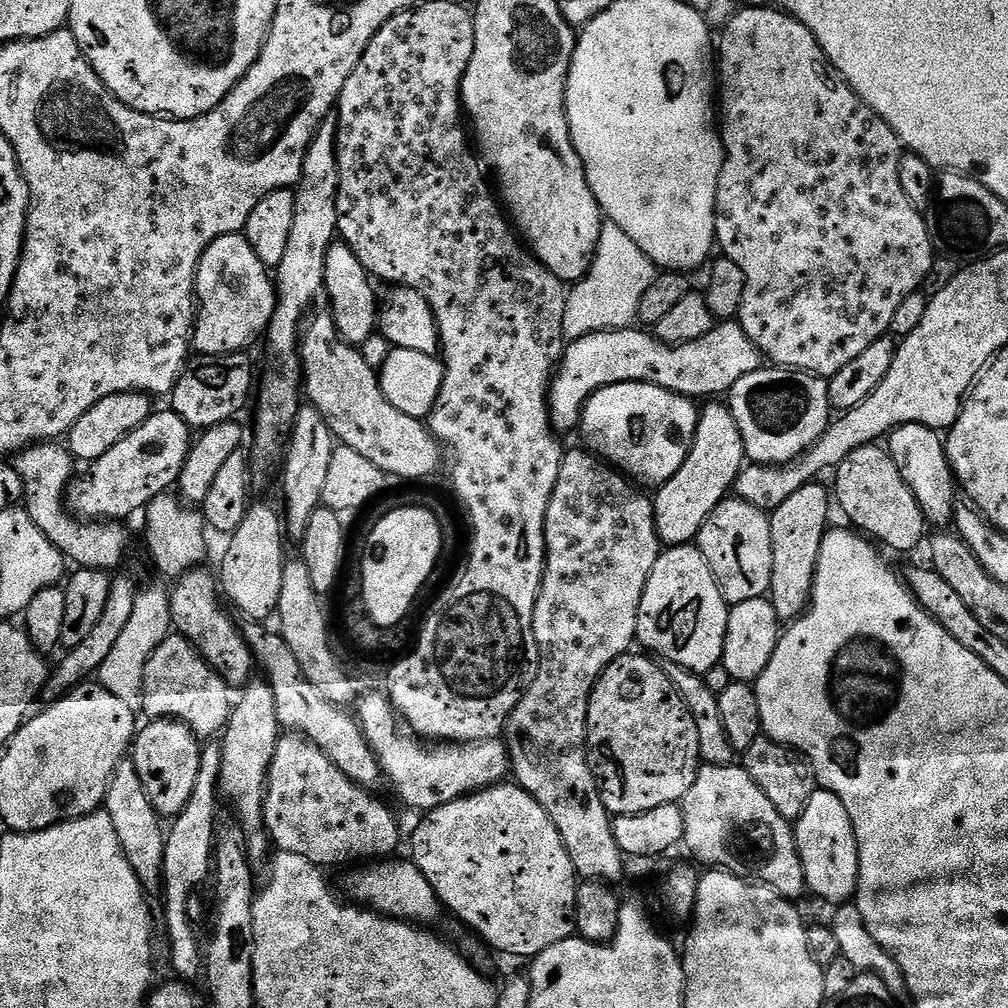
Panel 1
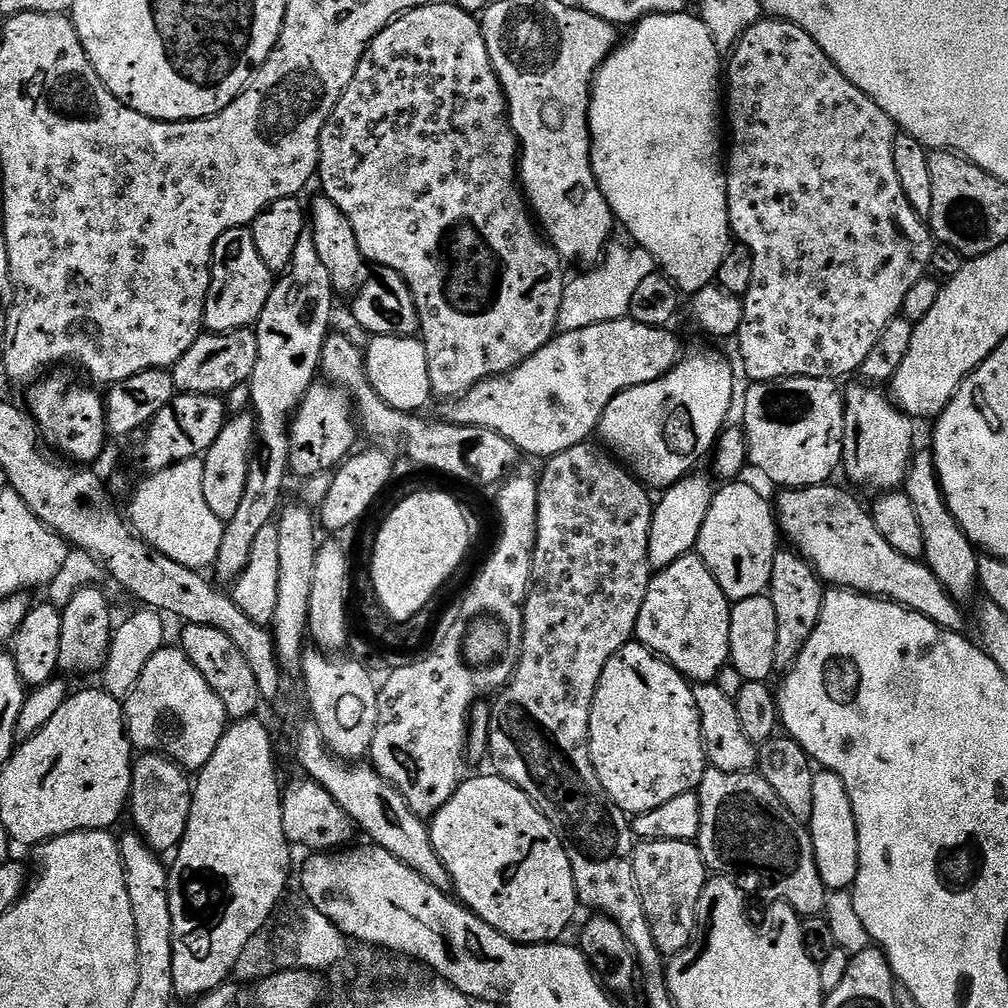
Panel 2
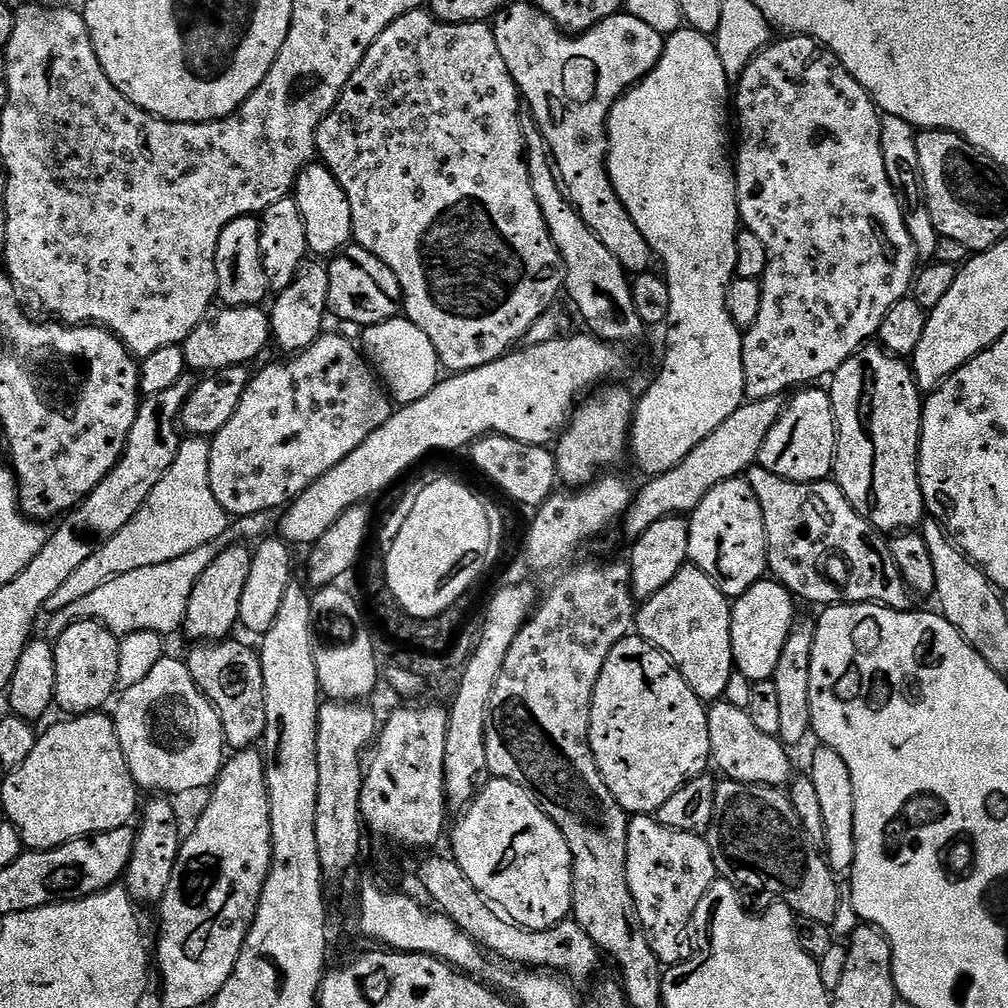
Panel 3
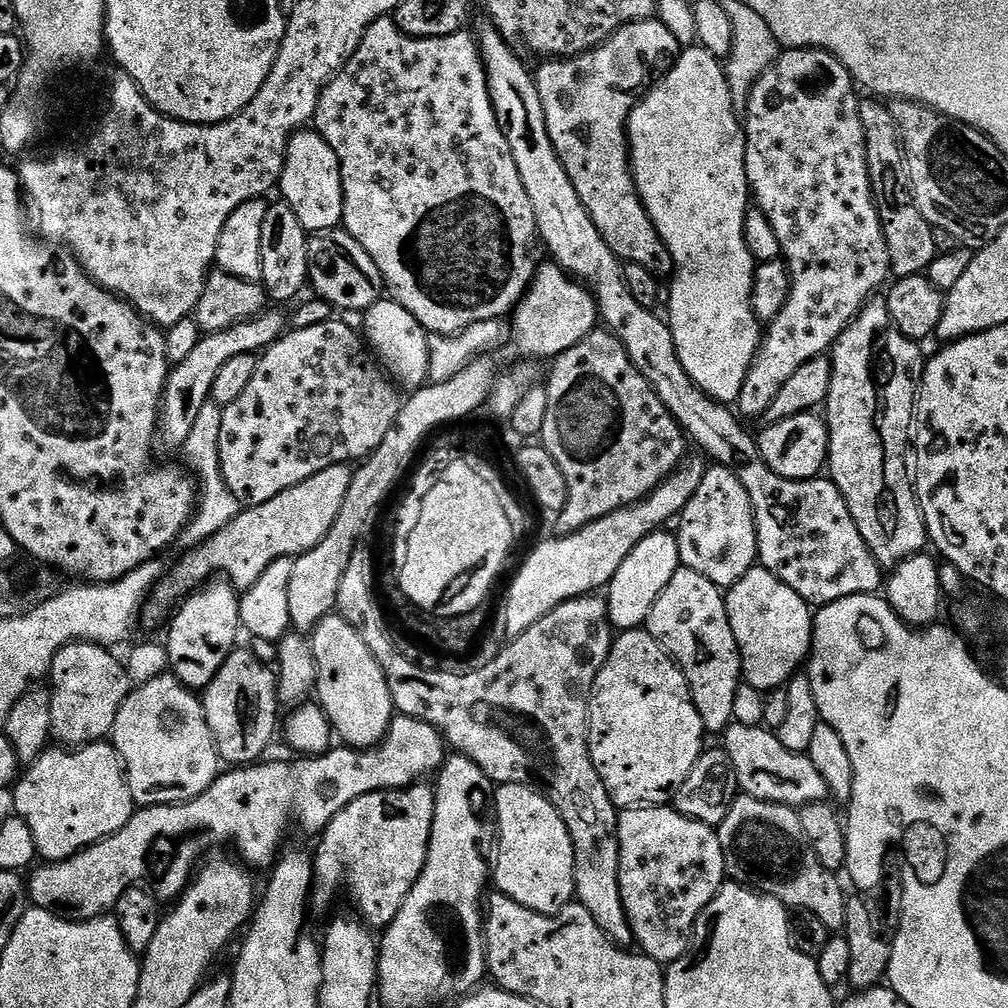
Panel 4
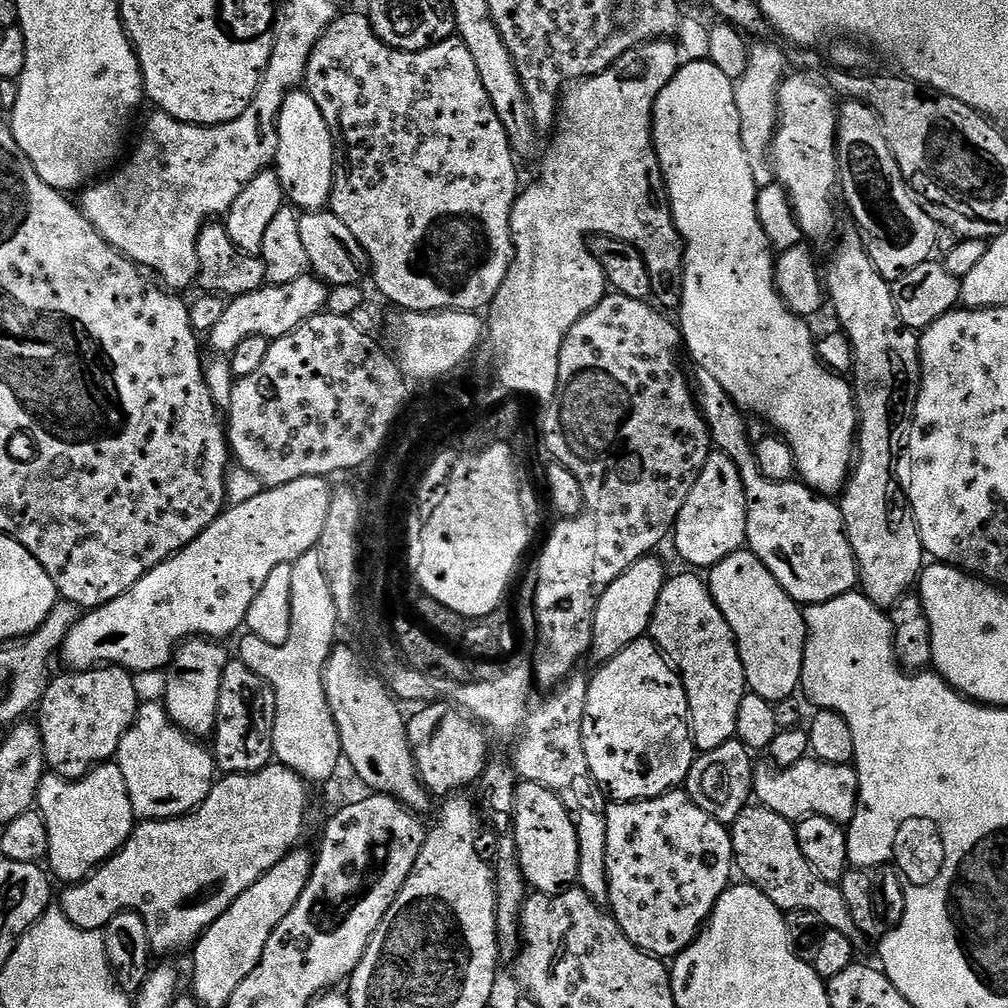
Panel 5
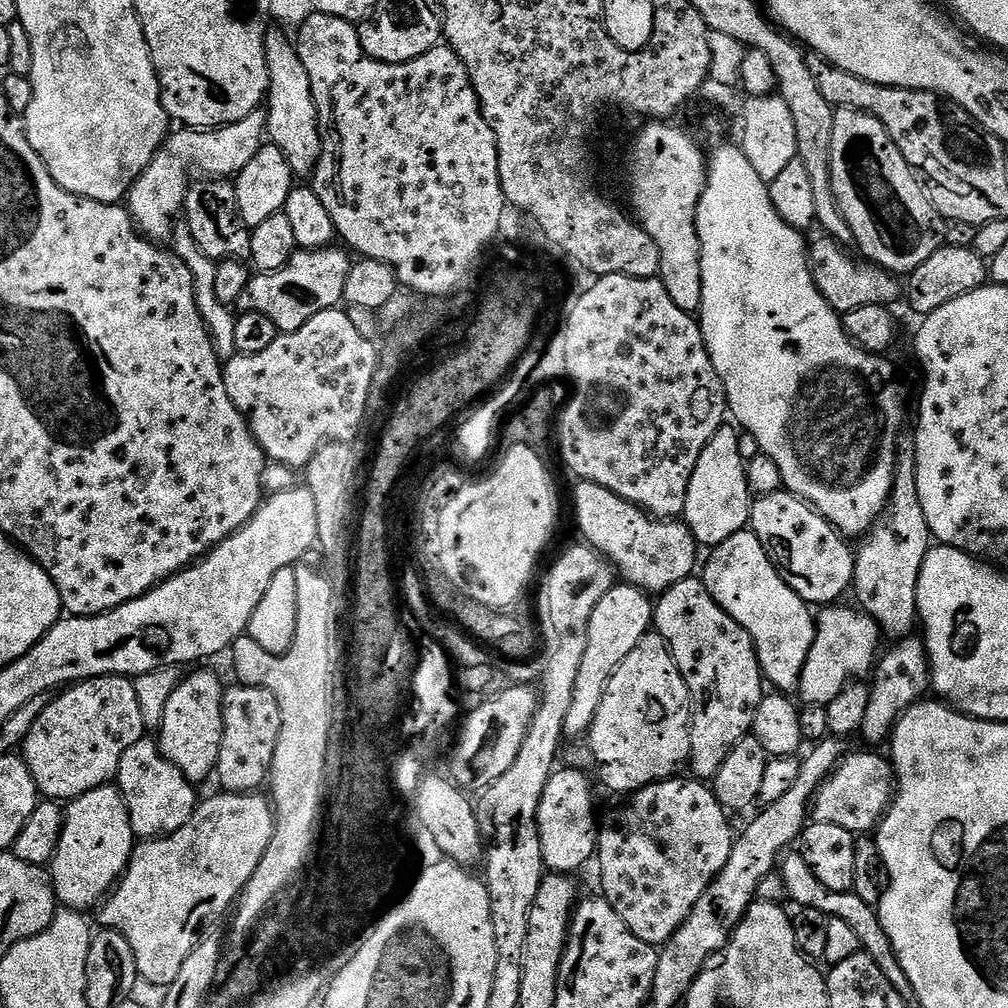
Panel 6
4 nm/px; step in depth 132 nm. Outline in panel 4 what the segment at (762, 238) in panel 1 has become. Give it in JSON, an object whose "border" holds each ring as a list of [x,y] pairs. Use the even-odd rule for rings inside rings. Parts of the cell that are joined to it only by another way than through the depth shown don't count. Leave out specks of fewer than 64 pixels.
{"border":[[[790,48],[781,51],[780,56],[762,74],[749,95],[746,123],[743,125],[744,145],[746,146],[744,169],[746,170],[746,178],[750,185],[751,195],[754,197],[755,207],[761,208],[766,214],[766,218],[770,218],[770,226],[774,226],[774,234],[778,234],[782,260],[788,270],[788,297],[780,313],[767,325],[760,341],[758,355],[752,361],[750,370],[742,382],[742,390],[734,402],[741,417],[763,417],[768,411],[770,402],[774,402],[774,398],[778,398],[778,390],[782,390],[782,386],[786,386],[786,382],[790,382],[790,378],[794,378],[796,371],[802,366],[806,366],[806,362],[816,360],[819,356],[825,355],[832,345],[836,343],[837,338],[852,325],[852,319],[861,312],[865,304],[869,303],[870,298],[875,297],[872,295],[880,287],[883,289],[889,283],[888,247],[884,237],[884,227],[880,221],[880,210],[877,201],[872,195],[872,183],[868,177],[866,144],[860,118],[861,97],[859,95],[856,96],[856,92],[858,93],[856,81],[848,73],[846,66],[842,66],[840,59],[833,56],[831,52],[824,52],[821,48]]]}

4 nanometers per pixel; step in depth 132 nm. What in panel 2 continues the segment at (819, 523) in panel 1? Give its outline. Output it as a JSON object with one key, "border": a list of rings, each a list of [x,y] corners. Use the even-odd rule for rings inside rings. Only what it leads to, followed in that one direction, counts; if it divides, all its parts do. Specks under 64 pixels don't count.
{"border":[[[795,550],[787,551],[777,551],[766,593],[778,618],[778,642],[774,642],[774,658],[784,666],[791,665],[803,650],[804,644],[810,642],[810,634],[814,634],[818,626],[818,618],[822,614],[826,595],[824,581],[808,565],[808,561]]]}

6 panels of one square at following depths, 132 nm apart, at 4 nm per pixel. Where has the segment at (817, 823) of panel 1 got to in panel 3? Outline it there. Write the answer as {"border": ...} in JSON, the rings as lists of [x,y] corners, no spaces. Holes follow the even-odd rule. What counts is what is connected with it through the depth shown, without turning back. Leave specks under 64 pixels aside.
{"border":[[[816,746],[812,752],[810,775],[814,782],[814,790],[818,794],[818,802],[822,805],[823,855],[833,873],[847,873],[854,862],[856,849],[854,846],[854,782],[850,778],[850,766],[842,762],[842,754],[838,754],[838,750]]]}

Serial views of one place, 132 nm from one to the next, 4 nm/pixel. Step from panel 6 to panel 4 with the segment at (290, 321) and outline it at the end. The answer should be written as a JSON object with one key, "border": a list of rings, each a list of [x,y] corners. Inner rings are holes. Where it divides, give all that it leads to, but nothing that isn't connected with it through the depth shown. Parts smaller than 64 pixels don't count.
{"border":[[[265,310],[262,315],[255,316],[241,324],[222,330],[209,332],[194,346],[186,362],[175,365],[168,373],[168,381],[164,384],[162,397],[162,440],[168,448],[183,449],[186,438],[190,438],[190,429],[202,406],[210,403],[214,378],[218,378],[218,370],[230,358],[238,358],[238,354],[260,354],[269,348],[274,341],[280,339],[286,331],[286,316],[280,312]]]}

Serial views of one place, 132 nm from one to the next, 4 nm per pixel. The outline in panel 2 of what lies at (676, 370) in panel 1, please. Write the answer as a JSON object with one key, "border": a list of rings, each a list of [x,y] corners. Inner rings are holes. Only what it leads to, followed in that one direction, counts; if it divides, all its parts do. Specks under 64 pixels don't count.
{"border":[[[631,318],[598,322],[582,330],[560,332],[546,346],[542,346],[542,350],[526,358],[526,362],[505,376],[492,376],[475,384],[465,396],[457,396],[450,404],[450,420],[454,424],[473,424],[494,430],[519,448],[525,457],[557,456],[570,450],[570,446],[585,443],[591,437],[588,435],[599,429],[602,414],[615,396],[634,386],[662,378],[681,359],[680,340],[672,330],[646,326]]]}

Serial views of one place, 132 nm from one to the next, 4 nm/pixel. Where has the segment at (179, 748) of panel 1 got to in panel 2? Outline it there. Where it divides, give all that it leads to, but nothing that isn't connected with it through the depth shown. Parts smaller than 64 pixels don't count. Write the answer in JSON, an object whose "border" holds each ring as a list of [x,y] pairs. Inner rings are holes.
{"border":[[[157,752],[140,754],[132,761],[132,785],[128,795],[127,807],[132,812],[135,831],[151,846],[157,854],[171,853],[179,848],[180,839],[186,834],[190,822],[190,806],[192,805],[193,781],[188,780],[189,773],[175,764],[159,756]]]}

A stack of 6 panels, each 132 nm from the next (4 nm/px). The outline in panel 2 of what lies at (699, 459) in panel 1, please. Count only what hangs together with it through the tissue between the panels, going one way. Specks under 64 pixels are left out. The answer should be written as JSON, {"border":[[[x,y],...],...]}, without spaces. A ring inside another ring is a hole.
{"border":[[[689,474],[670,488],[663,489],[661,500],[655,501],[650,526],[650,546],[648,557],[654,570],[662,570],[678,558],[689,555],[695,549],[702,522],[706,522],[706,514],[710,510],[710,502],[714,495],[714,484],[704,476]]]}

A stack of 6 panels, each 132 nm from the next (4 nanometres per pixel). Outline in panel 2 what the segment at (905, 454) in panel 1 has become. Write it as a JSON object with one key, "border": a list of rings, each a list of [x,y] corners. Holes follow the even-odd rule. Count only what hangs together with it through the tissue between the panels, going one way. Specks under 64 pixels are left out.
{"border":[[[917,451],[908,468],[908,476],[902,485],[904,495],[910,498],[914,511],[918,514],[918,523],[922,525],[922,542],[924,543],[924,563],[934,570],[934,578],[942,582],[944,589],[956,599],[961,606],[967,605],[967,600],[978,592],[978,562],[980,556],[975,544],[966,538],[962,526],[950,514],[946,506],[946,498],[940,489],[940,479],[934,466],[931,451]]]}

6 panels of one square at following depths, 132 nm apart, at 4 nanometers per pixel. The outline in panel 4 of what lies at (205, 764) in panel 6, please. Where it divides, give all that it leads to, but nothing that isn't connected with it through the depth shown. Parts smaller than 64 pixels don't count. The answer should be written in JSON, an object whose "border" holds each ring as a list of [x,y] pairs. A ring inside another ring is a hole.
{"border":[[[213,579],[195,589],[175,609],[171,620],[166,639],[171,675],[189,690],[203,690],[215,678],[218,670],[222,670],[226,658],[230,658],[230,654],[238,647],[236,639],[242,636],[240,596],[227,579]]]}

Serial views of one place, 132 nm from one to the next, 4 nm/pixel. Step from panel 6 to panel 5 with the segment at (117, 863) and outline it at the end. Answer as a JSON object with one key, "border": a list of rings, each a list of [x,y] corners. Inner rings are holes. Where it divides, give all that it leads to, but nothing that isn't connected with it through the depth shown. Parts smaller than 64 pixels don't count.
{"border":[[[115,762],[98,764],[91,772],[87,772],[78,780],[65,780],[63,776],[55,774],[44,775],[36,795],[36,808],[46,822],[46,834],[48,835],[47,867],[50,869],[51,875],[57,881],[60,879],[61,885],[64,886],[76,884],[79,880],[86,879],[93,870],[104,864],[128,841],[132,829],[138,823],[130,806],[126,778],[122,778],[122,770]]]}

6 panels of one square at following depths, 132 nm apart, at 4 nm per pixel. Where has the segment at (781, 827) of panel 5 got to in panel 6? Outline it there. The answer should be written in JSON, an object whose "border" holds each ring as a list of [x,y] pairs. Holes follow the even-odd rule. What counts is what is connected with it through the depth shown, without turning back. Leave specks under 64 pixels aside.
{"border":[[[785,855],[778,868],[779,875],[784,881],[787,899],[789,901],[792,899],[800,908],[822,910],[822,914],[826,914],[830,918],[842,918],[842,922],[850,922],[854,934],[858,934],[858,942],[862,951],[870,958],[874,958],[874,962],[878,962],[878,970],[882,970],[882,974],[886,974],[890,986],[894,986],[894,990],[898,990],[898,994],[902,994],[904,1001],[910,1006],[915,1005],[914,986],[910,986],[910,978],[906,978],[906,970],[902,970],[902,962],[898,962],[898,954],[894,954],[894,942],[890,942],[889,936],[886,935],[886,930],[880,921],[879,911],[873,905],[862,902],[862,898],[858,898],[856,892],[826,890],[826,886],[822,886],[822,882],[818,882],[818,878],[814,878],[814,870],[810,870],[810,866],[806,866],[803,855],[792,855]]]}

